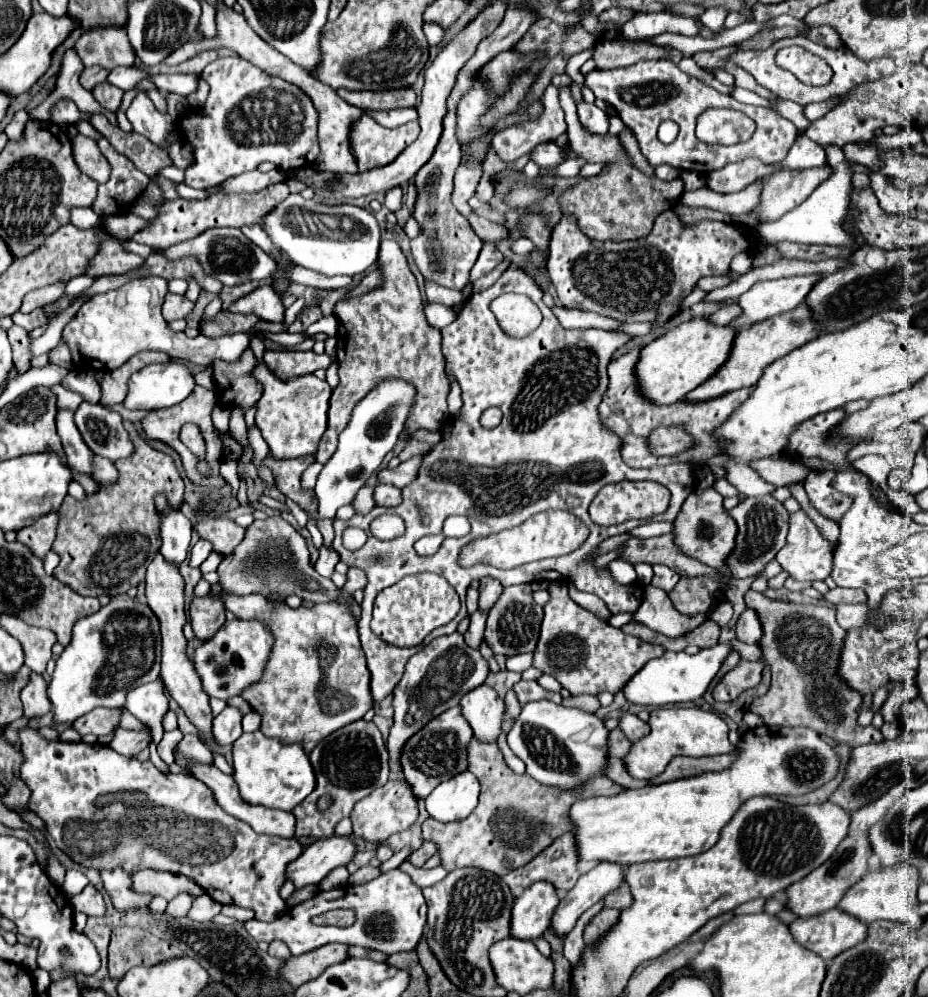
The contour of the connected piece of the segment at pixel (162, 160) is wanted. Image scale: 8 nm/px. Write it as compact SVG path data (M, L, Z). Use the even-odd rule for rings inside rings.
M94 114L88 120L104 138L108 138L108 142L122 154L126 154L126 158L130 158L138 170L142 170L144 174L148 174L150 178L158 176L158 170L170 164L170 156L166 154L166 150L162 150L160 146L154 146L148 138L142 138L140 134L128 134L122 132L118 126L114 126L106 116L102 114Z

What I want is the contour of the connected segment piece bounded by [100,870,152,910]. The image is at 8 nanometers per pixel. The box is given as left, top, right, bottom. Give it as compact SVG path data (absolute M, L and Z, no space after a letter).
M104 870L100 872L102 880L104 880L104 890L108 892L112 906L116 910L128 910L128 908L140 908L140 906L148 906L152 896L148 894L134 894L130 890L130 872L124 870Z

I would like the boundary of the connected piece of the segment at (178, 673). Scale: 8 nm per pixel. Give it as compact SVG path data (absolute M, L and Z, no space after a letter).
M160 554L150 562L146 570L146 600L148 606L154 610L158 622L160 622L160 636L162 636L162 680L166 684L166 690L170 696L178 702L178 706L186 712L192 724L198 726L200 732L210 734L210 724L212 724L212 712L208 704L208 694L202 690L202 682L198 674L194 674L194 664L188 656L188 640L184 638L184 624L186 624L186 614L184 614L184 580L178 572L176 566L166 562Z

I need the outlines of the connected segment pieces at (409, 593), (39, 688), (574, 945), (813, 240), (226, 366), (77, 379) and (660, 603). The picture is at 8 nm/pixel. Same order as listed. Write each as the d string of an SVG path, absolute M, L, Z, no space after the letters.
M430 572L406 576L376 596L372 632L396 646L416 646L434 628L448 624L458 614L458 610L458 594L442 576Z
M30 674L30 682L22 690L22 704L24 704L24 716L34 718L50 712L50 700L46 696L46 680L40 674Z
M601 900L589 910L584 912L576 922L575 927L566 936L564 940L563 955L568 959L572 966L576 966L580 961L580 956L585 948L583 939L584 928L590 920L598 913L604 906L604 901Z
M826 146L828 152L828 164L832 166L832 174L822 186L818 186L800 206L784 214L780 220L770 224L758 226L758 236L766 240L768 244L774 244L778 240L790 240L790 242L802 242L802 244L828 244L828 246L842 246L848 250L856 250L856 241L850 232L842 228L842 214L848 212L850 204L850 188L852 188L852 174L850 162L846 160L844 152L836 146Z
M246 348L242 352L242 358L238 362L214 362L214 380L220 388L220 404L226 408L240 406L246 414L254 402L260 398L262 388L254 378L250 378L250 372L256 364L256 356L252 348Z
M70 372L62 380L62 386L66 390L78 392L90 404L96 404L98 398L100 398L100 384L94 380L92 372L86 372L86 374L82 374L82 372Z
M648 586L644 592L642 606L634 612L634 622L644 622L648 628L664 636L682 636L702 624L706 616L708 614L686 616L678 612L664 590Z

